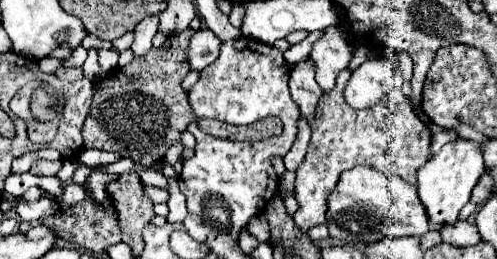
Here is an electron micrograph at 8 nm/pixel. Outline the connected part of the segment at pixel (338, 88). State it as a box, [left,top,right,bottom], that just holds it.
[295,69,431,233]

